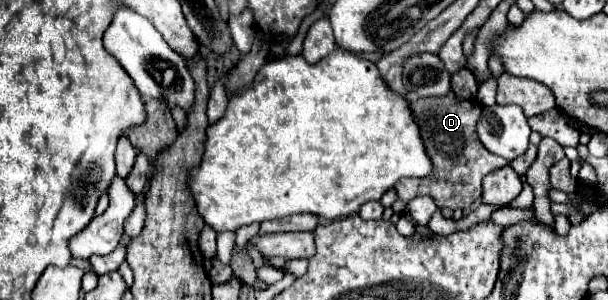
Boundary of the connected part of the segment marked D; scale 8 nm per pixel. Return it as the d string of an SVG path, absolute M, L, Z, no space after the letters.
M453 92L443 98L419 98L411 102L411 110L415 120L421 128L421 138L425 142L425 150L433 162L433 174L425 178L401 178L395 190L399 200L409 202L415 196L431 196L437 208L451 208L451 210L465 210L481 196L481 180L491 170L503 168L509 162L485 150L479 142L475 124L481 116L483 106L477 100L457 100Z

